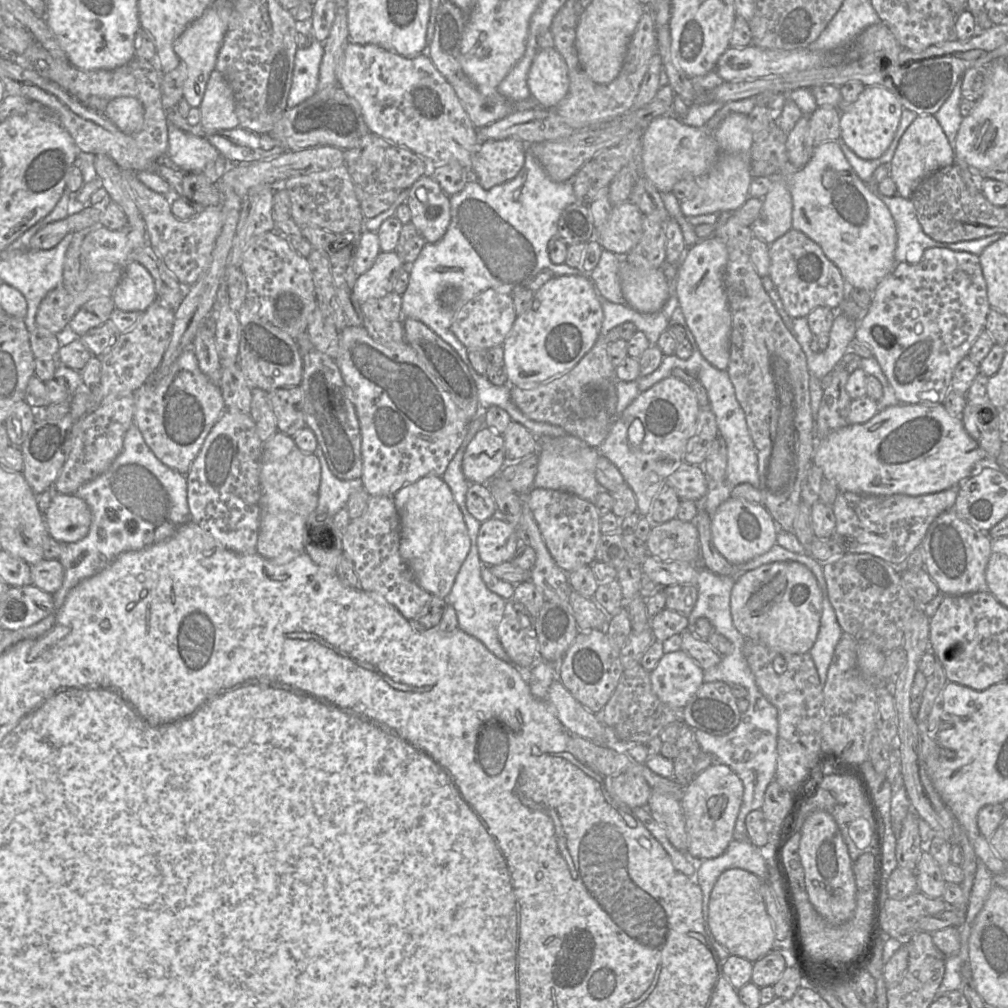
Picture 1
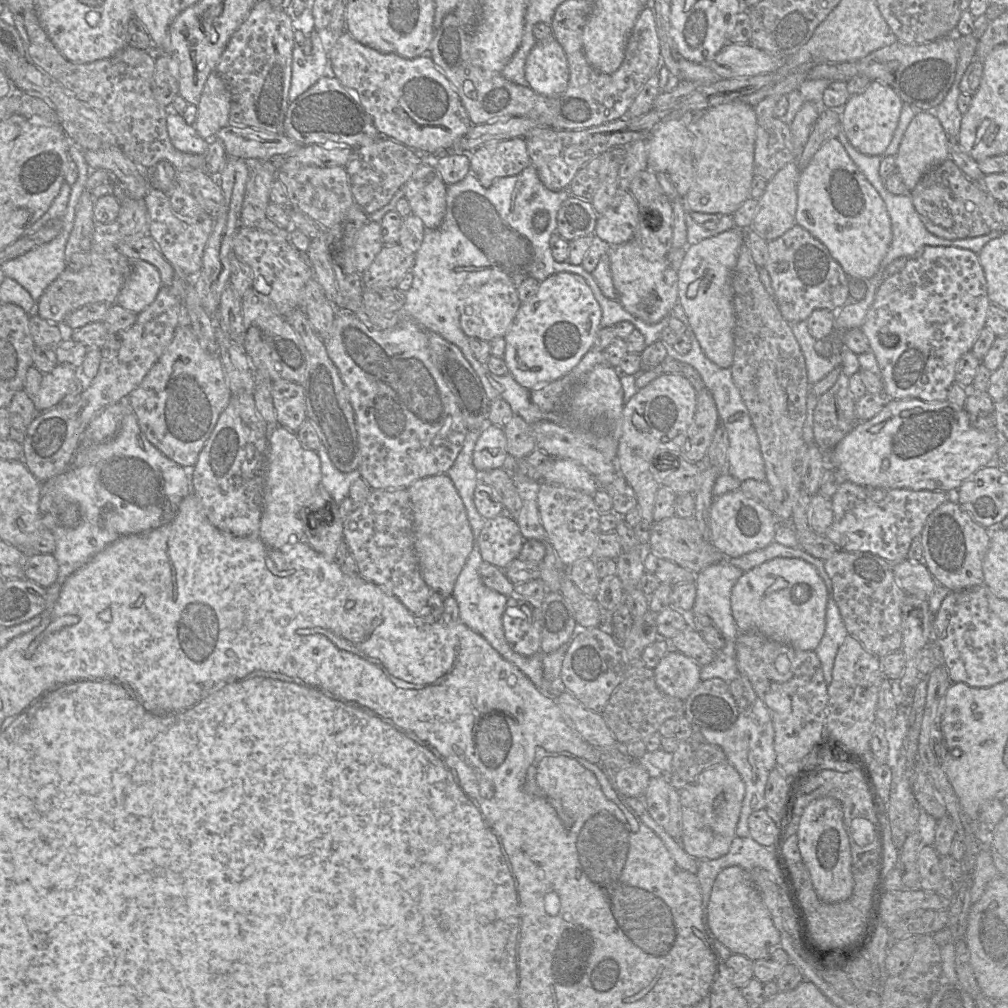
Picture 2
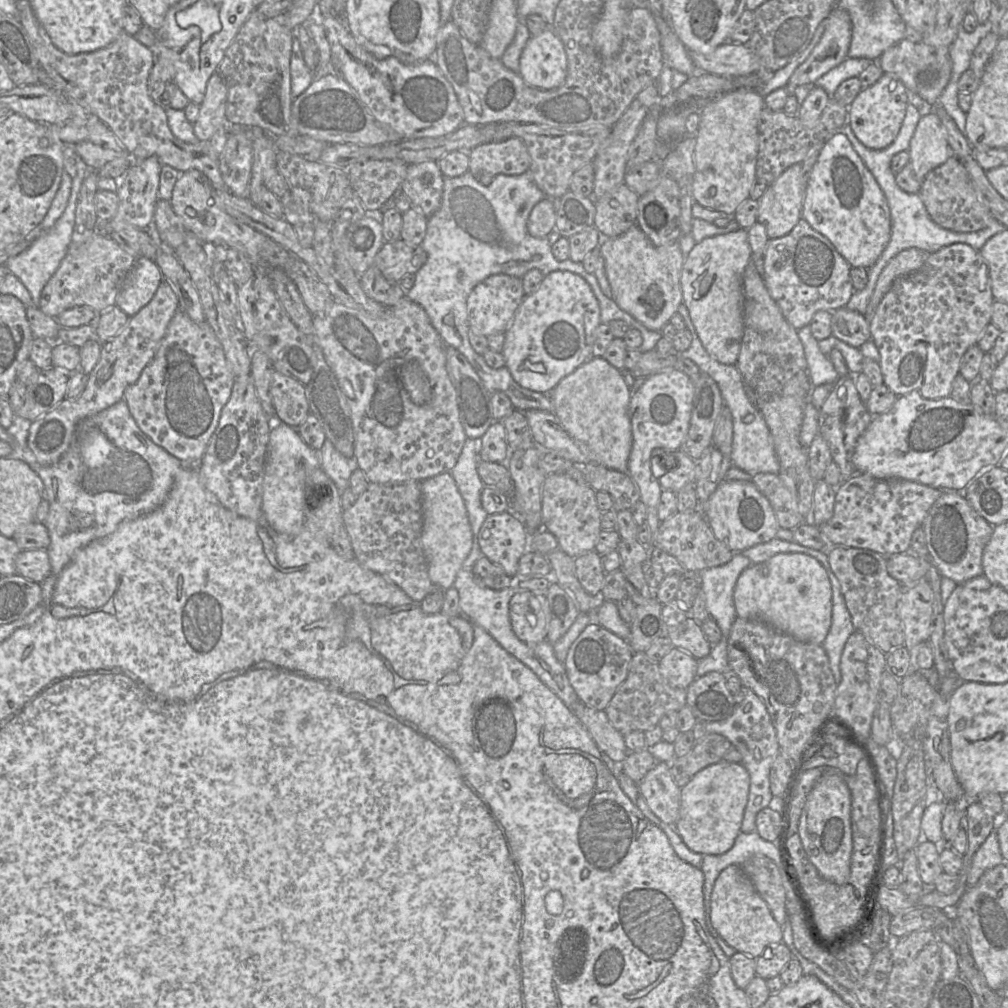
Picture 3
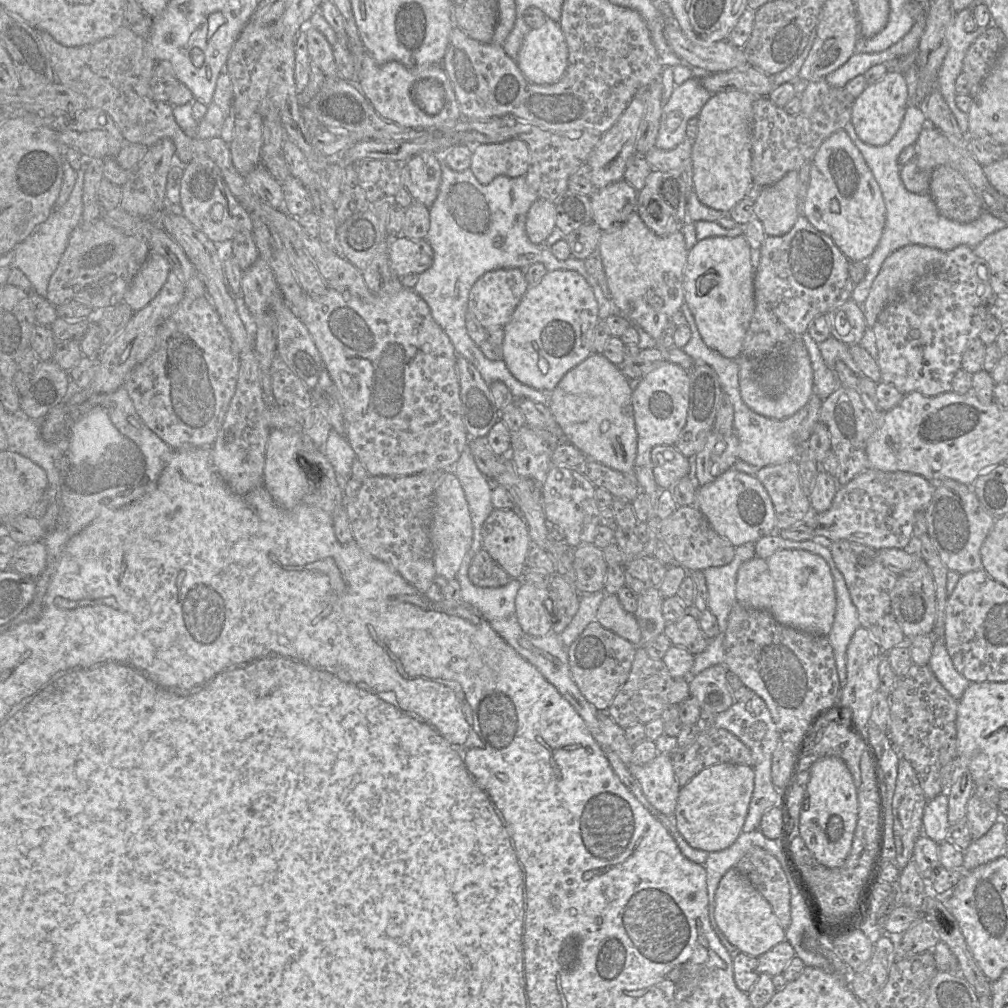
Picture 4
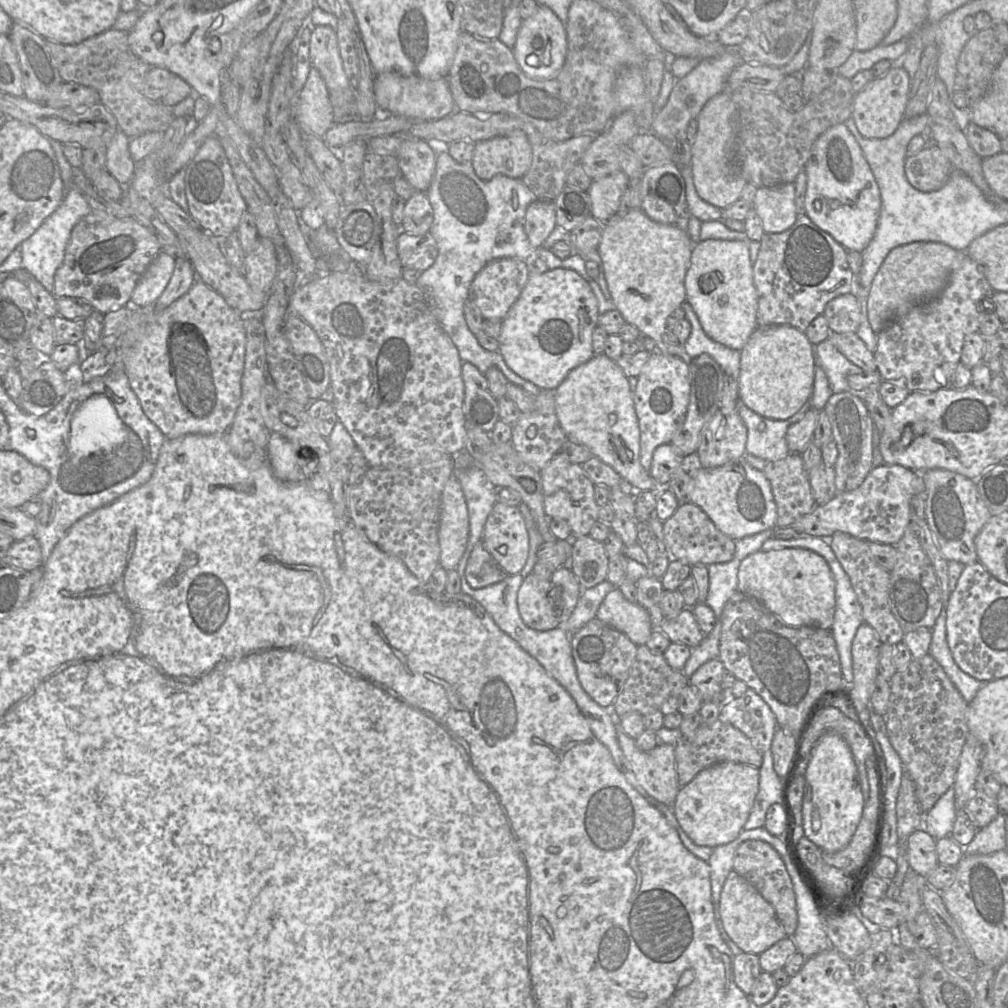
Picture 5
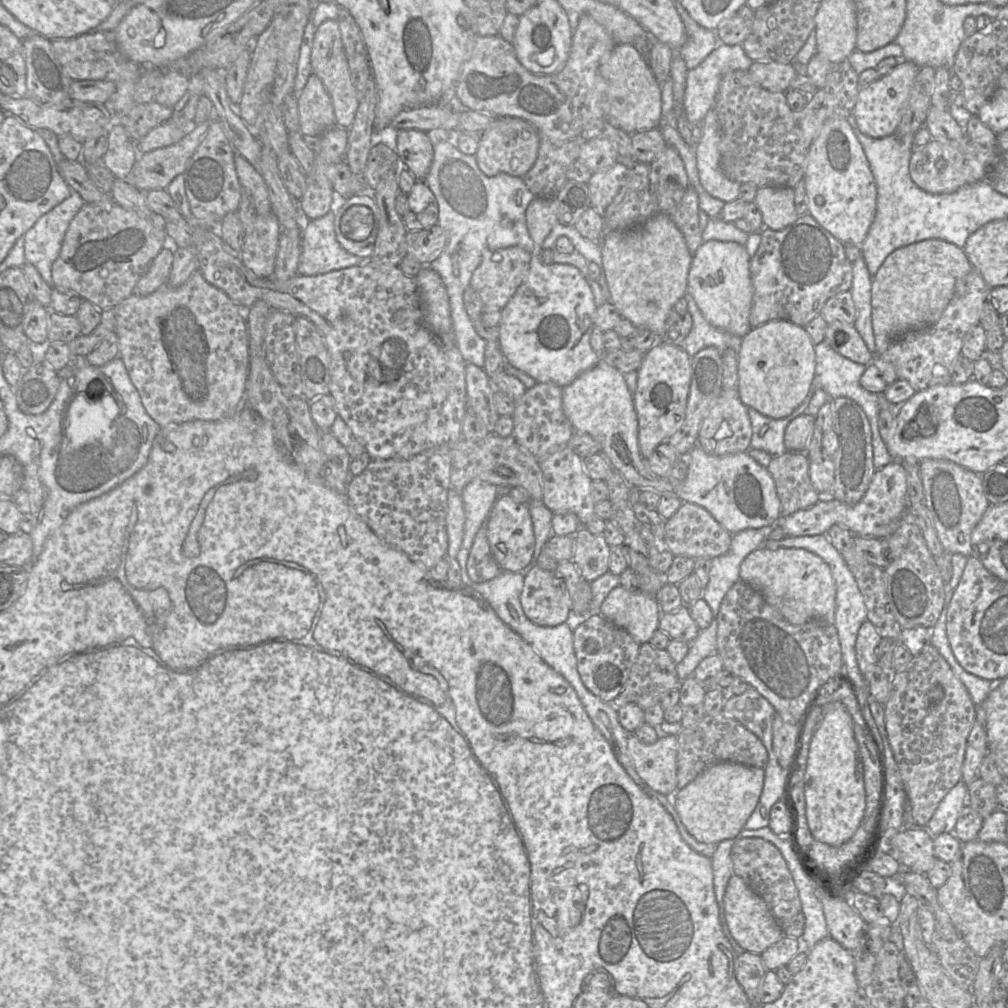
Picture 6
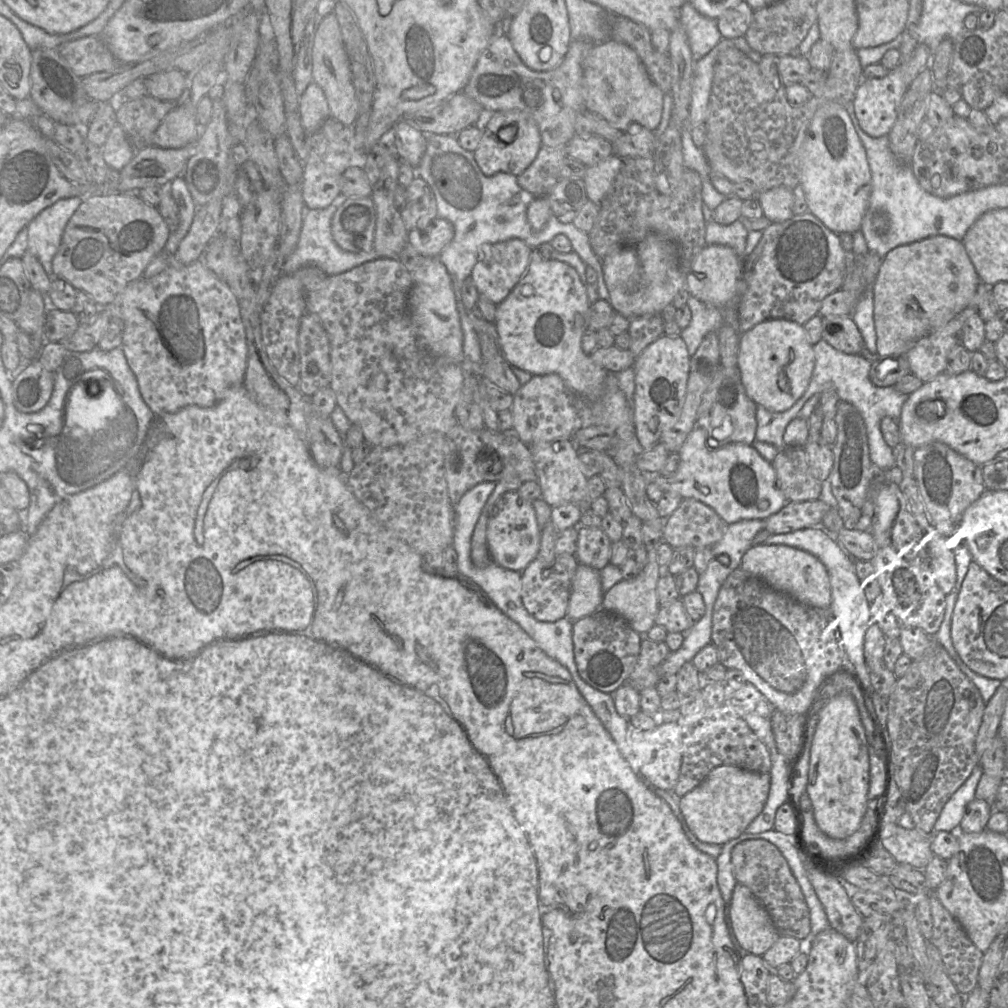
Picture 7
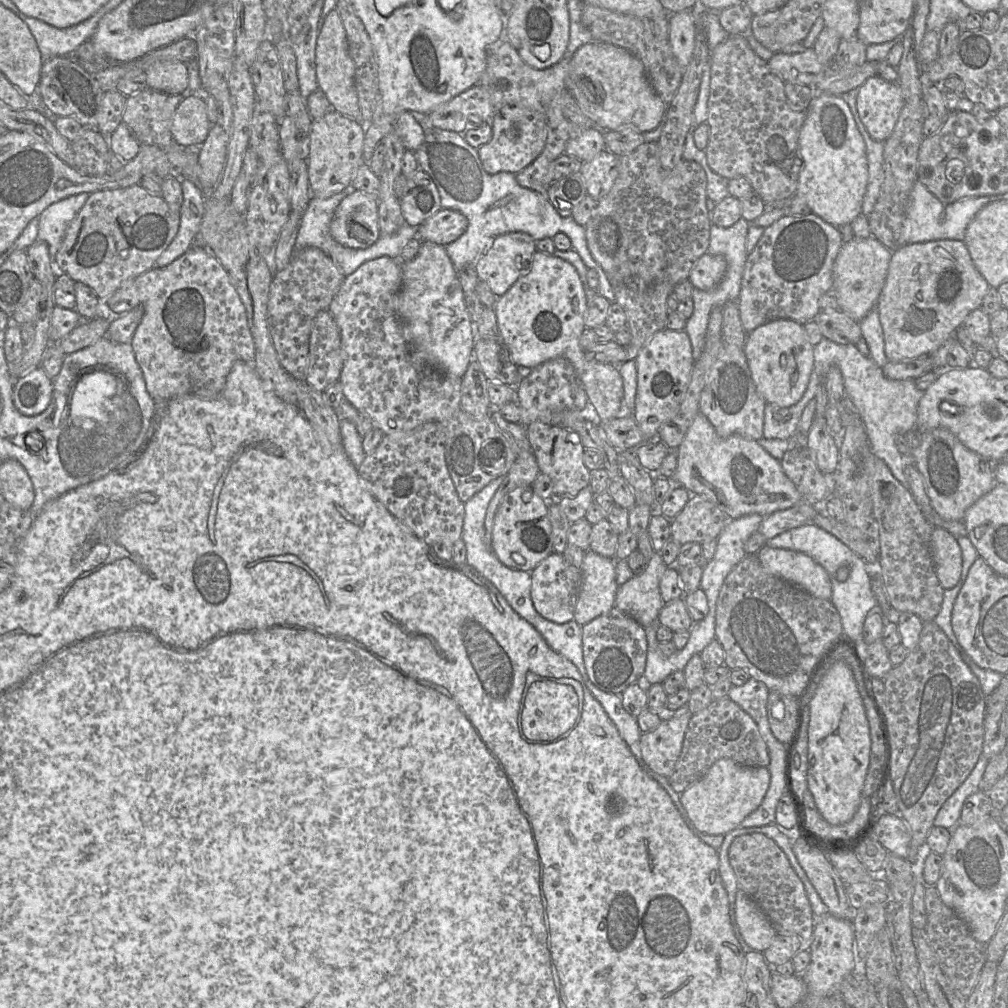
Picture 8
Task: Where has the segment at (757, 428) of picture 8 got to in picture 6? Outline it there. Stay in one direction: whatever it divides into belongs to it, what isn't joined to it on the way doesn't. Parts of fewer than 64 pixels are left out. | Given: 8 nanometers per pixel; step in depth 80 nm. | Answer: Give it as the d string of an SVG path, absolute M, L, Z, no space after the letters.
M722 377L722 391L718 398L716 399L715 403L713 406L709 409L707 412L706 416L704 417L700 429L699 429L699 434L698 434L698 445L701 446L701 448L709 455L716 455L716 456L722 456L722 455L729 455L729 454L735 454L735 453L741 453L741 452L747 452L750 449L750 441L752 437L752 426L751 422L748 416L748 407L745 406L739 397L738 390L723 390L723 377Z

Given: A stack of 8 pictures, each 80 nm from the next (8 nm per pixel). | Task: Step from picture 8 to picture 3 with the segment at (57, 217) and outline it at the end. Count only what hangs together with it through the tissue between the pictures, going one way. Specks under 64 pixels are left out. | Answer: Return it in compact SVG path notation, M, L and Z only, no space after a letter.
M71 147L64 148L64 156L72 156L75 158L77 172L76 176L73 178L71 193L63 214L52 227L39 234L26 250L16 256L9 258L5 263L5 267L8 269L8 271L17 276L29 290L33 304L35 304L37 307L45 285L59 268L62 260L68 252L75 225L75 212L80 188L87 172L90 171L90 168Z

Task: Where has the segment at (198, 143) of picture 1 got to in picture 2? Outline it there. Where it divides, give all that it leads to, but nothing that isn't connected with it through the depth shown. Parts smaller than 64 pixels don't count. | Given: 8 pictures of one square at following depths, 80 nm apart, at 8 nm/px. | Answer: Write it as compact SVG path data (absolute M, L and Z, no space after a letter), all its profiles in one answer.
M167 112L167 131L172 145L179 151L205 155L210 140L203 139L193 125L189 125L182 115Z

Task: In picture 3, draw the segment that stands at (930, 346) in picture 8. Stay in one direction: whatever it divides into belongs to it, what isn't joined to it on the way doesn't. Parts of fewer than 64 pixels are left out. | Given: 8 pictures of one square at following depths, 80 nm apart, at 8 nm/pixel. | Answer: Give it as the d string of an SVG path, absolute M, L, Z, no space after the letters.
M909 248L901 251L892 258L882 270L877 280L864 316L870 320L894 281L919 270L929 255L930 253L927 251L918 248Z

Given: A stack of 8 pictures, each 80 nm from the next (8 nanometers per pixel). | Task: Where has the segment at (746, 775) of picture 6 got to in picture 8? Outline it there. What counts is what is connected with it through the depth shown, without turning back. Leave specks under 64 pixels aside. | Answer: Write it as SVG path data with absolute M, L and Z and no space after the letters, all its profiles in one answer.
M717 760L695 783L680 793L681 804L693 826L708 835L725 835L761 804L770 784L768 767L746 767L735 761Z

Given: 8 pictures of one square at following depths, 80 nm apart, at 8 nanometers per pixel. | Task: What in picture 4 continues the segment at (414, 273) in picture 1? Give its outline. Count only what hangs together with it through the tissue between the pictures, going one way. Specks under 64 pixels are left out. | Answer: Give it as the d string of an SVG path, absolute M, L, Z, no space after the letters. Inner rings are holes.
M440 156L441 169L442 169L441 184L440 184L438 195L437 195L434 203L432 204L431 208L429 209L430 210L430 227L429 227L429 231L428 231L428 233L425 237L425 239L431 245L431 247L433 249L433 253L434 253L433 263L426 271L424 271L423 273L418 275L418 281L417 281L415 287L413 288L413 290L427 303L427 305L430 308L433 319L443 329L443 331L447 334L447 336L451 340L451 342L454 346L454 349L455 349L456 353L458 354L458 356L462 356L465 359L467 359L469 362L471 362L475 366L475 368L480 372L481 376L483 377L483 379L485 380L485 382L488 385L490 385L491 383L493 383L495 381L501 381L509 388L511 394L513 395L513 397L515 399L526 398L526 399L530 399L534 402L538 402L538 403L548 405L548 393L541 392L537 389L534 389L534 388L532 388L530 386L527 386L527 385L521 383L520 381L518 381L511 374L511 372L507 368L506 363L504 362L504 360L498 360L498 361L489 360L488 358L486 358L484 356L480 347L478 345L476 345L475 342L470 338L470 336L468 334L468 331L467 331L467 328L466 328L466 313L468 311L469 293L470 293L470 290L471 290L472 286L474 285L474 283L481 276L483 276L486 272L496 270L496 269L509 269L509 268L520 268L520 269L525 270L529 265L531 265L533 263L536 263L536 262L542 263L545 266L547 271L553 271L553 270L556 270L556 269L575 270L579 274L581 274L584 277L584 279L586 279L585 274L587 274L587 271L586 271L585 267L583 267L584 260L580 260L580 259L574 258L572 256L570 256L566 260L558 260L552 254L550 247L556 241L566 237L562 233L562 231L557 227L555 227L553 229L551 234L546 239L545 243L534 244L529 240L529 238L527 236L527 233L526 233L526 229L525 229L526 215L527 215L527 212L528 212L530 206L532 205L532 203L538 199L538 196L528 186L525 176L519 176L519 177L512 178L512 177L499 175L499 176L495 177L489 184L481 184L476 179L476 177L474 176L474 174L473 174L473 172L471 171L470 168L468 168L464 171L461 171L461 172L454 171L451 168L449 168L446 164L442 163L441 157L442 156ZM499 235L505 237L505 242L501 247L496 247L494 245L494 239Z

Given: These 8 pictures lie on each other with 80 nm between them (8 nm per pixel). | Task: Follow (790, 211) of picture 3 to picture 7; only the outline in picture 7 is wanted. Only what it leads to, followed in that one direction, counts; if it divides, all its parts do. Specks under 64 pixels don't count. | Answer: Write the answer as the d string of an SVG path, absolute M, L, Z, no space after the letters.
M775 187L758 194L763 209L763 215L772 223L784 222L794 216L793 190L785 187Z

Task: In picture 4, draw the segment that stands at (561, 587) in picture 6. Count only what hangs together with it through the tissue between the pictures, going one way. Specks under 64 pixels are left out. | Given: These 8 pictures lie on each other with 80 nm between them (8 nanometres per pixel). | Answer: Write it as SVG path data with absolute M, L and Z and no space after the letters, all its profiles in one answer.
M523 583L515 598L515 612L522 630L531 636L544 636L552 632L553 621L544 606L548 589Z

